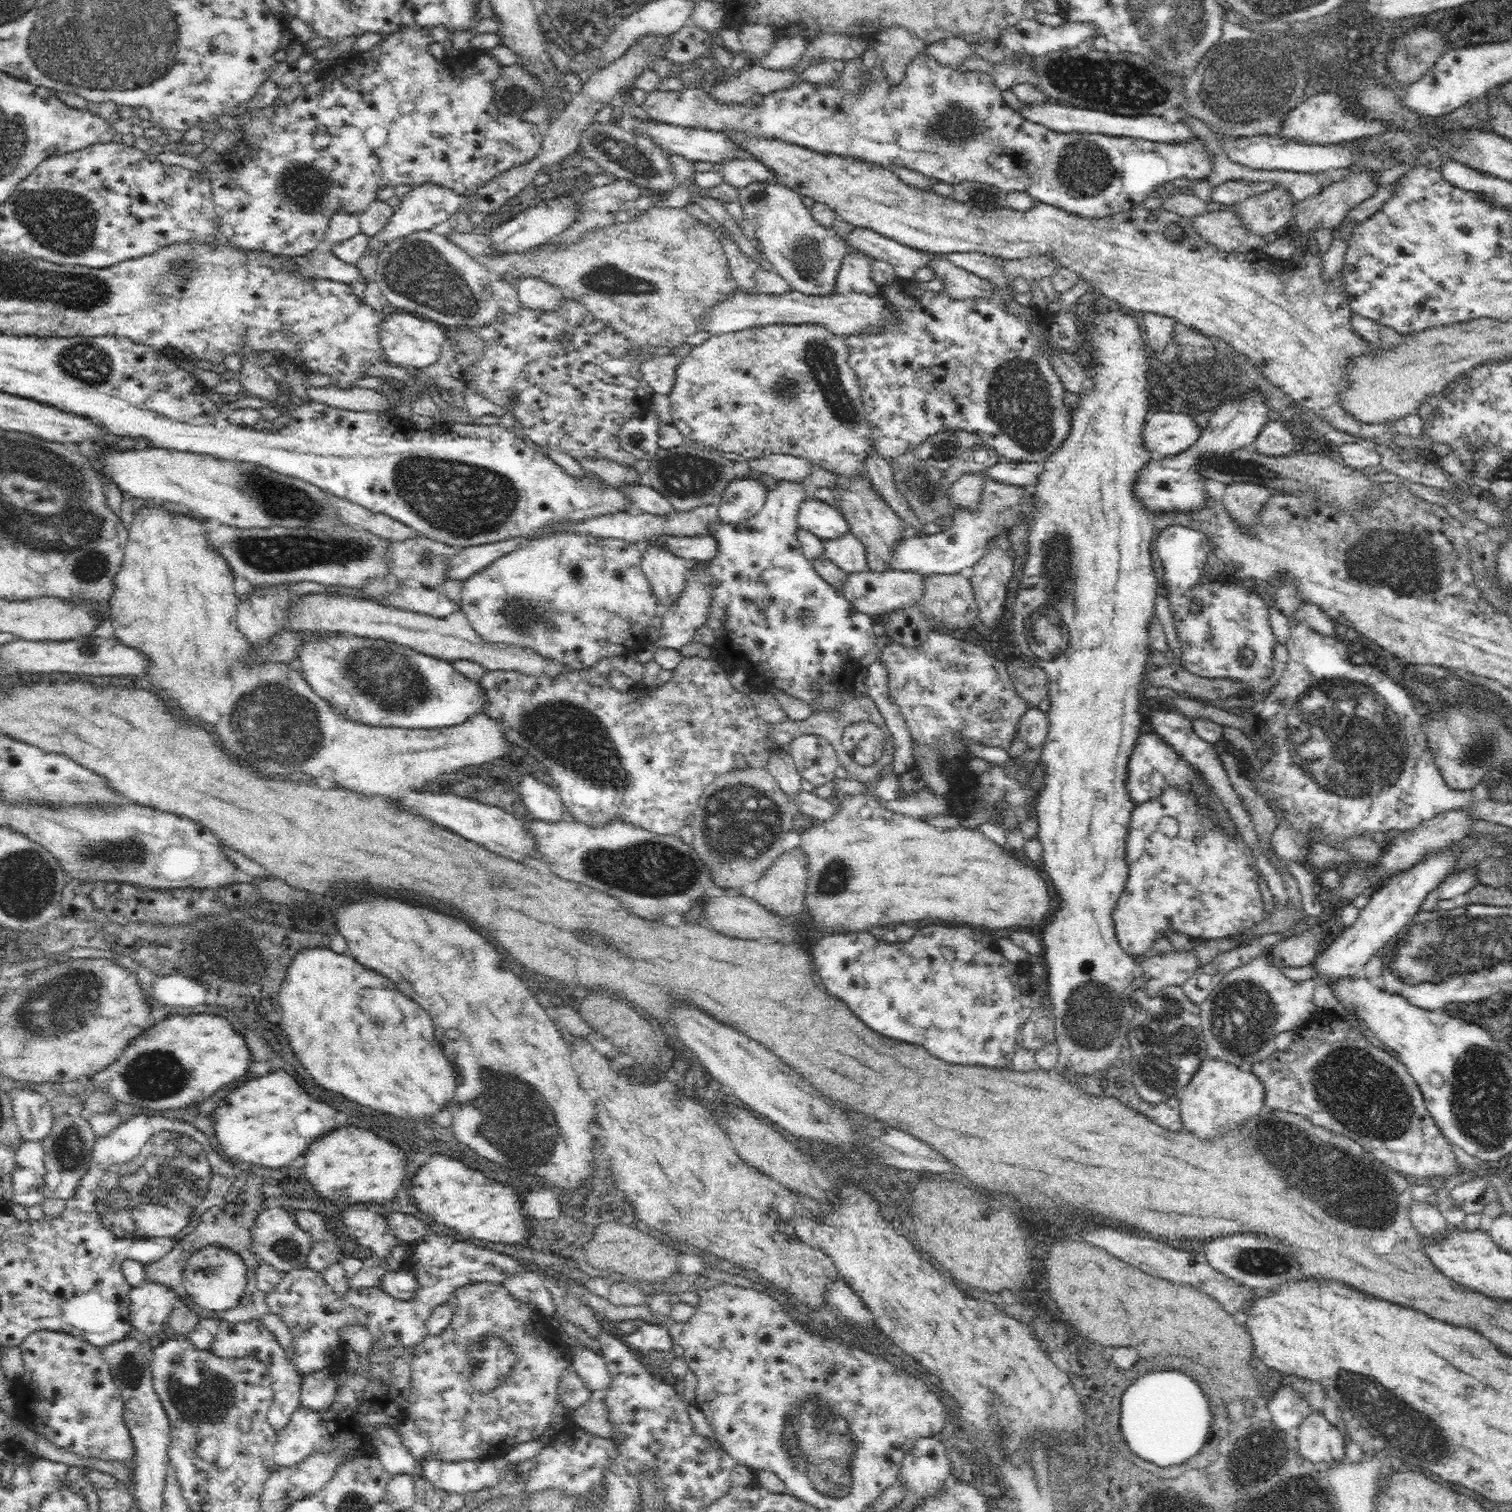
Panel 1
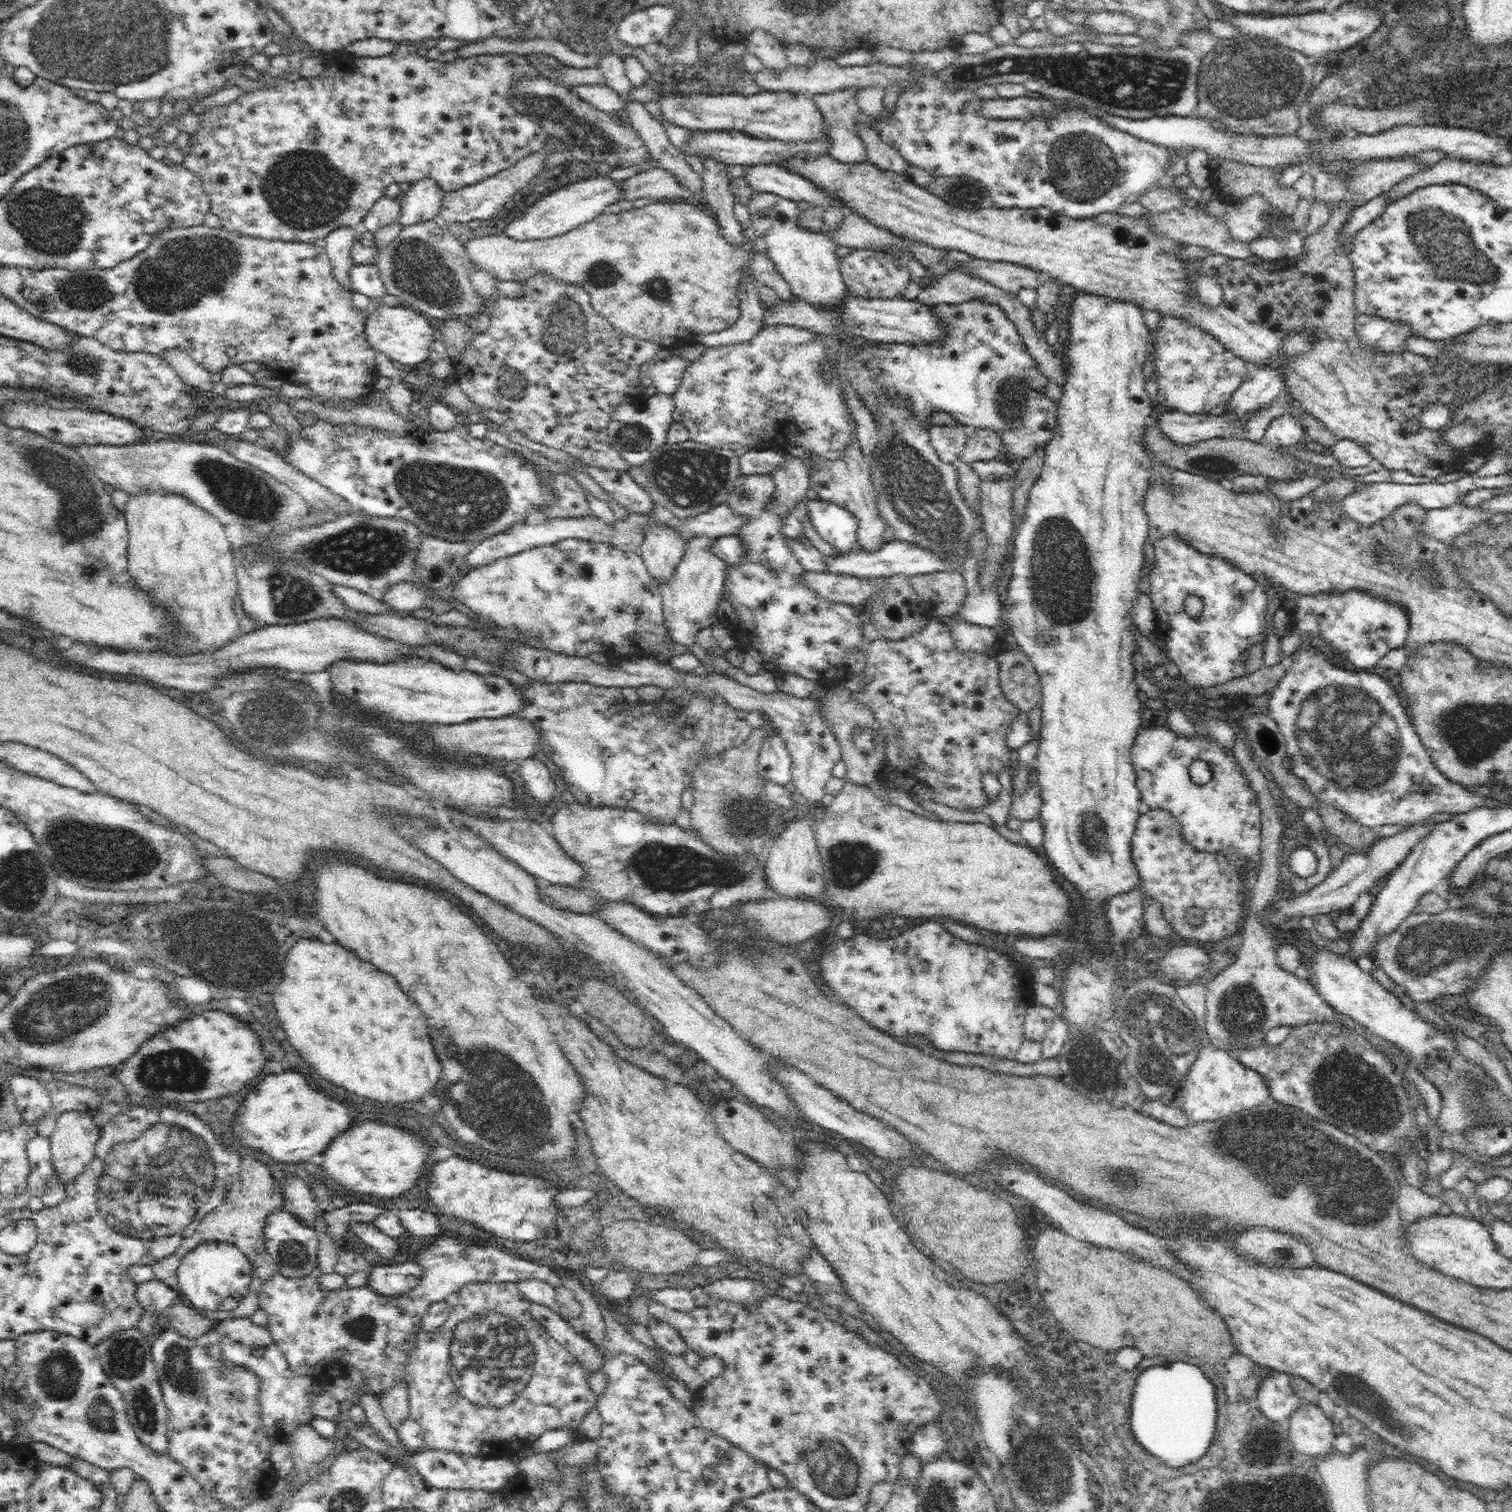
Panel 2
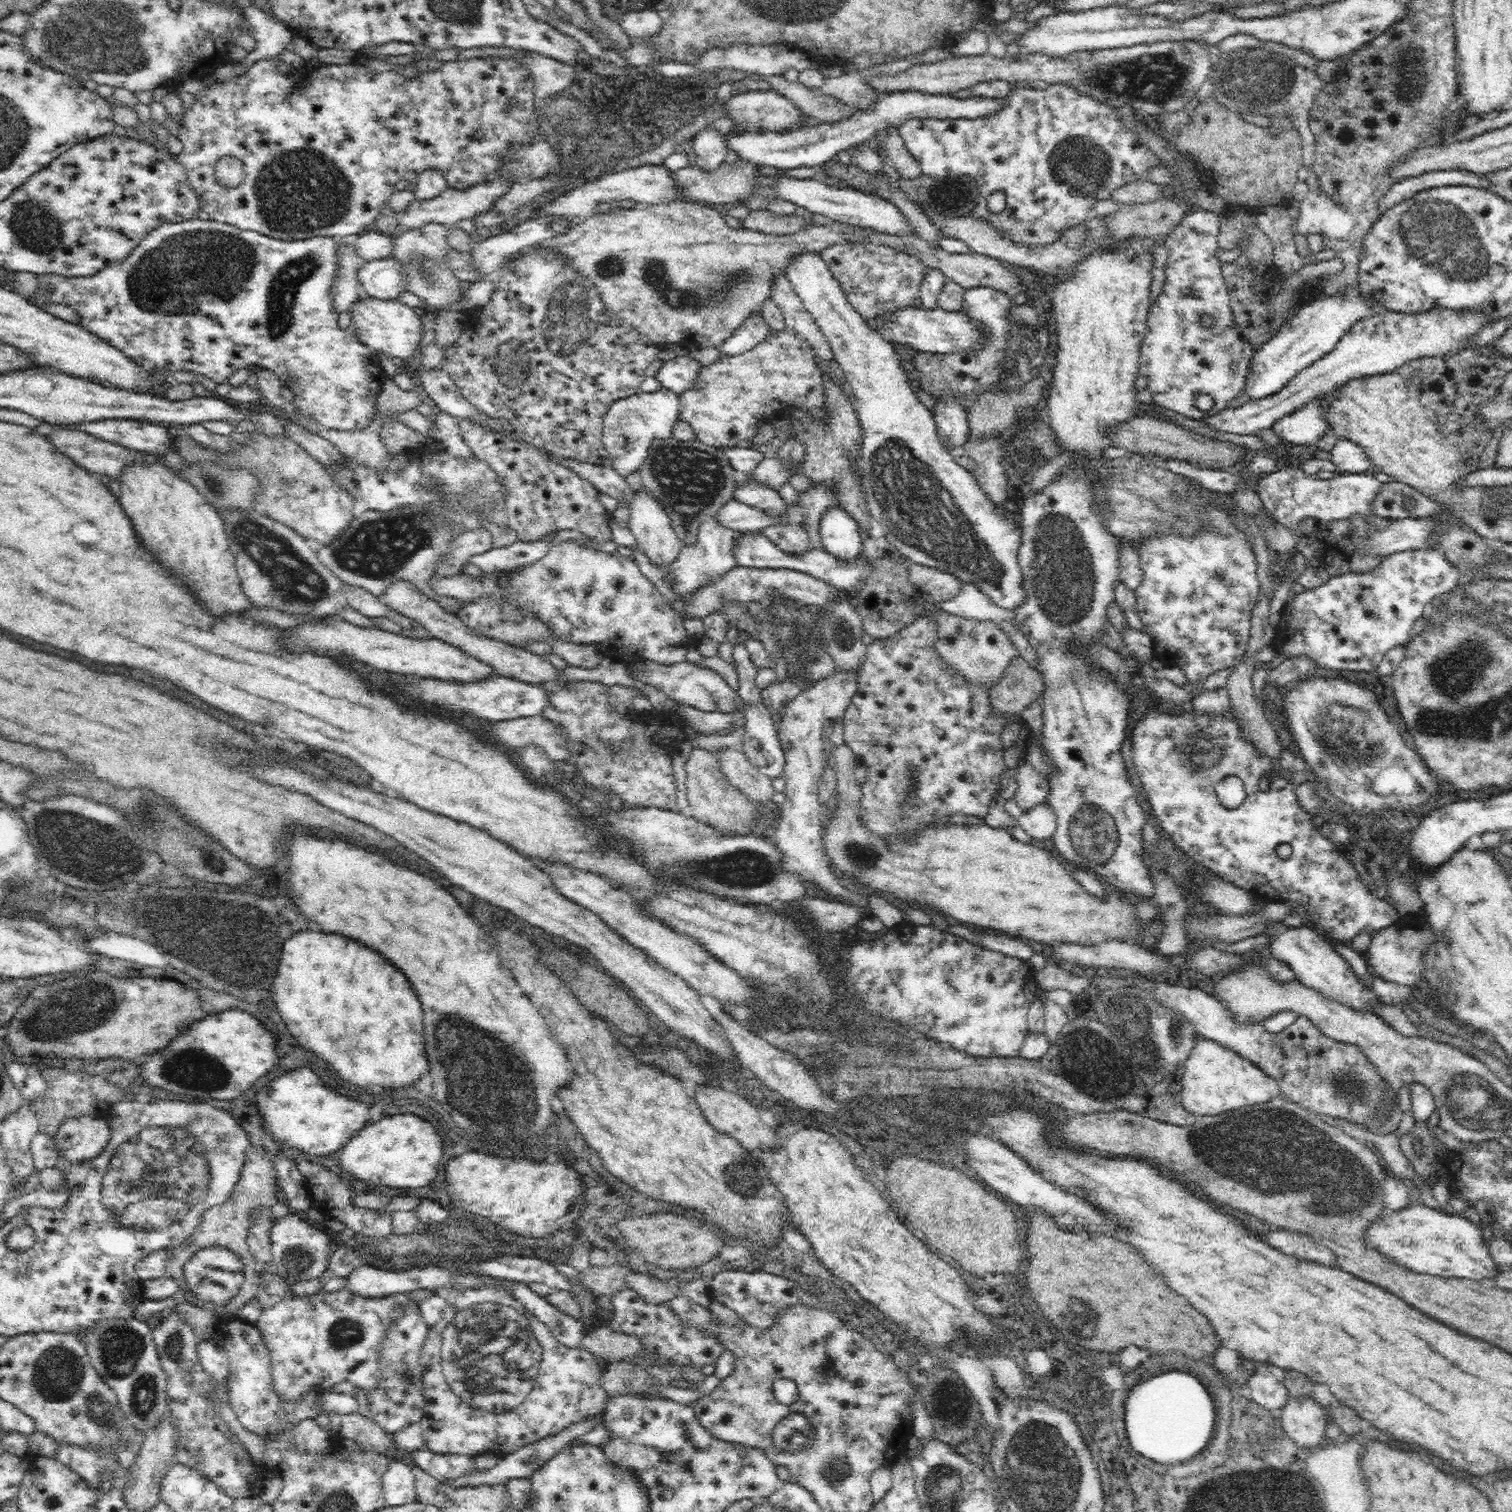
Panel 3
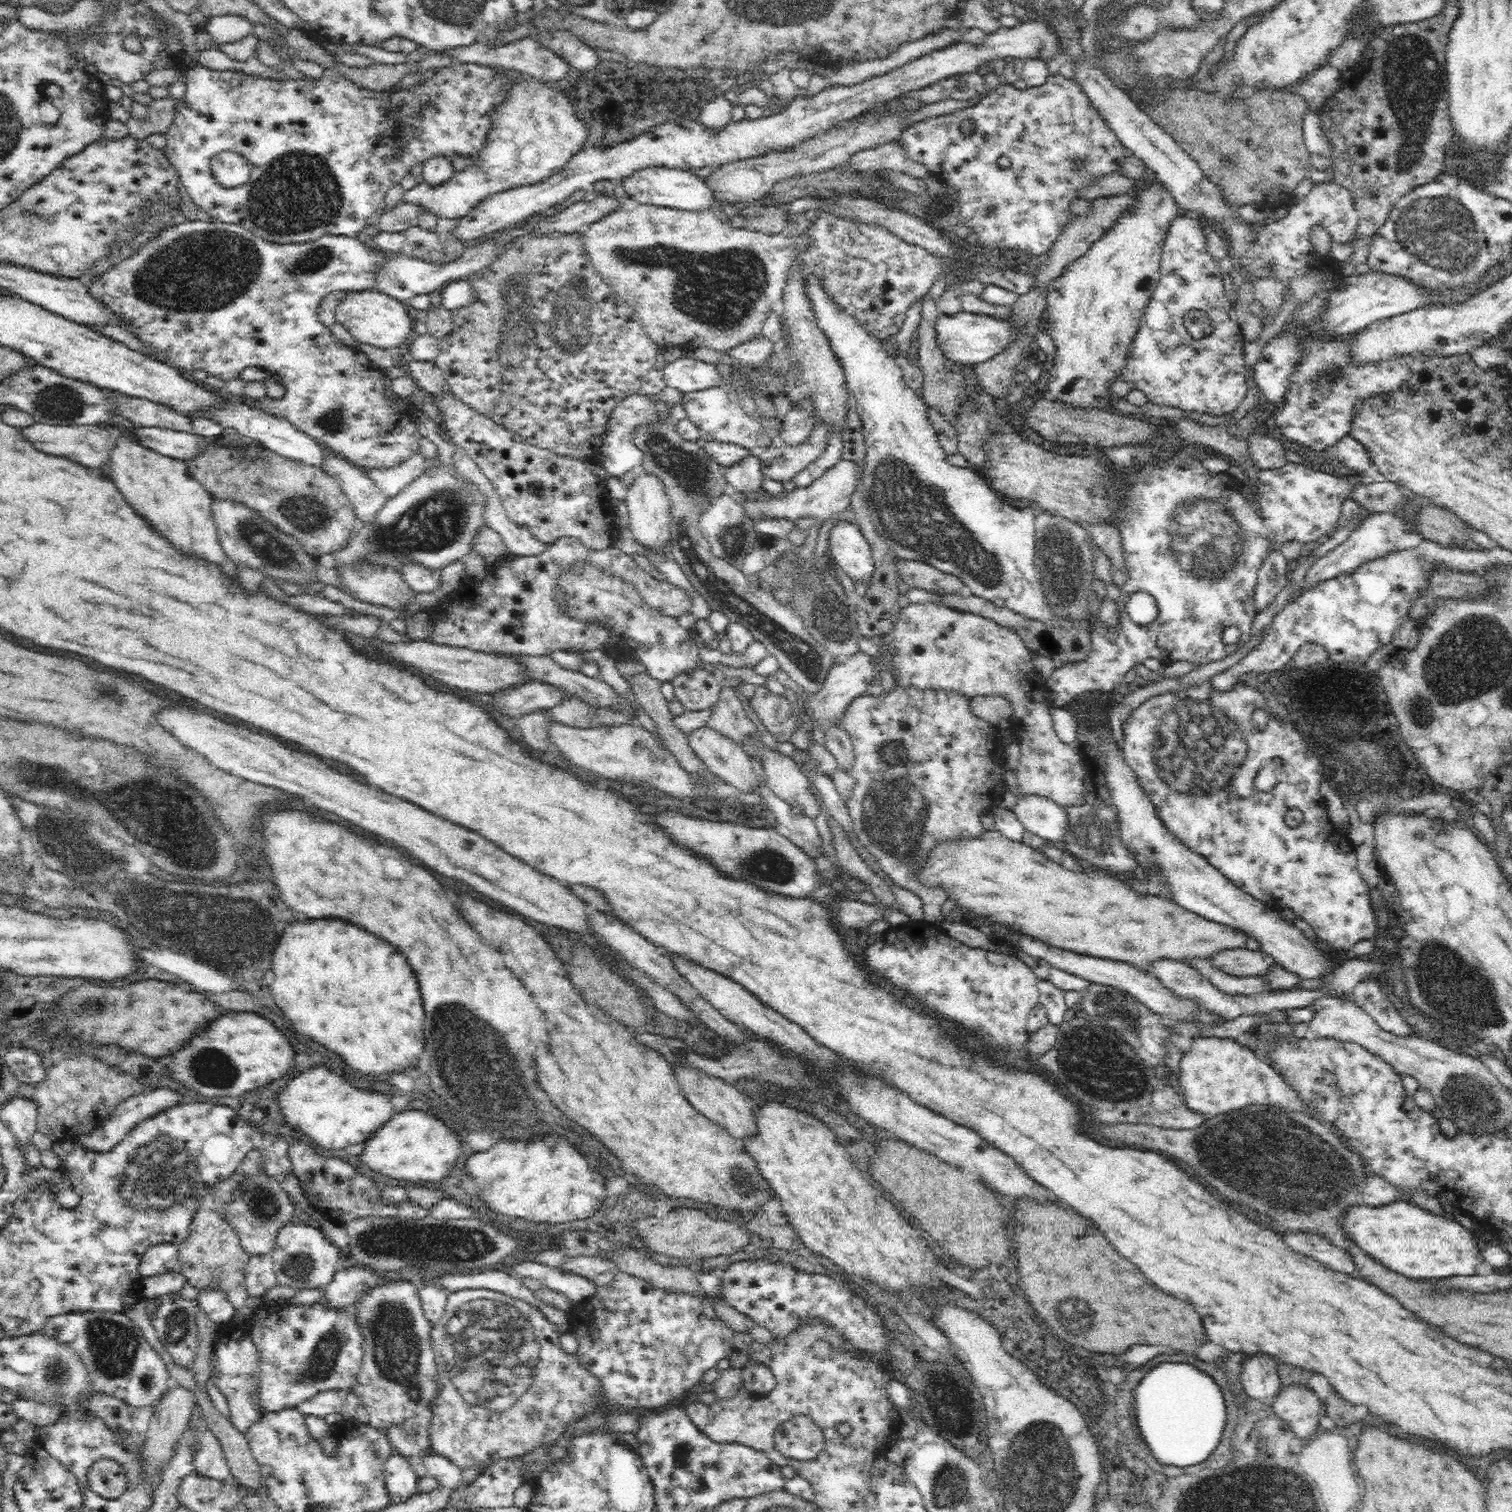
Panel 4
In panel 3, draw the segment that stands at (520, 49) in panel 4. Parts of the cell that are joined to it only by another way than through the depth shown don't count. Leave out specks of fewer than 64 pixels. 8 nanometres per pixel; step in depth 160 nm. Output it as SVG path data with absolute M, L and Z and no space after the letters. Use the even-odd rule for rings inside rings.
M528 53L526 57L515 57L528 65L535 76L536 98L547 98L559 93L567 93L577 79L574 64L564 63L538 53Z

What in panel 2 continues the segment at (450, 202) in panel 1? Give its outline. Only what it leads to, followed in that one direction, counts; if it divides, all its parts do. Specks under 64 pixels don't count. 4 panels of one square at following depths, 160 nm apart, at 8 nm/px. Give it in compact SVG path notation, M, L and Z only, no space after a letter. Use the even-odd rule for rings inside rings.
M422 179L411 185L399 195L400 212L398 224L404 228L425 222L440 221L441 210L445 201L445 190L442 190L432 179Z

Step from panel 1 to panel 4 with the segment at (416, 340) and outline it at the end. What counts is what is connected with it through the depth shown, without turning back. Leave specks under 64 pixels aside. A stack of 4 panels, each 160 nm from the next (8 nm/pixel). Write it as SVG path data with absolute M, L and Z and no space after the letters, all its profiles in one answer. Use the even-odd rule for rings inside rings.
M370 289L348 291L335 313L337 320L351 330L356 342L371 344L390 352L395 352L408 340L416 323L414 312L407 303Z

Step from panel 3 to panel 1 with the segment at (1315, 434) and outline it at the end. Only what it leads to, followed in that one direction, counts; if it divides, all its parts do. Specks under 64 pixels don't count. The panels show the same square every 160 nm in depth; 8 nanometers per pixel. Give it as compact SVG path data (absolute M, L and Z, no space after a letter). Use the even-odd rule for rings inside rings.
M1268 421L1256 439L1256 453L1266 457L1283 457L1294 453L1290 431L1279 421Z

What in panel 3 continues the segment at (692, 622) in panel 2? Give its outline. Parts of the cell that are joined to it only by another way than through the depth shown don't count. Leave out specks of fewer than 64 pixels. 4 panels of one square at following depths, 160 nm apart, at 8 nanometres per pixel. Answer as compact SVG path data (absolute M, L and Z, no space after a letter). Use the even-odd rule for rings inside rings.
M712 520L704 521L698 527L694 542L686 542L677 560L669 564L666 569L652 564L644 552L636 547L636 543L630 546L630 554L638 561L646 577L656 586L666 603L685 620L686 618L694 618L691 616L690 606L692 606L693 597L700 594L698 590L720 580L722 576L736 567L736 561L732 556L732 544L734 544L734 538L739 534L720 527Z

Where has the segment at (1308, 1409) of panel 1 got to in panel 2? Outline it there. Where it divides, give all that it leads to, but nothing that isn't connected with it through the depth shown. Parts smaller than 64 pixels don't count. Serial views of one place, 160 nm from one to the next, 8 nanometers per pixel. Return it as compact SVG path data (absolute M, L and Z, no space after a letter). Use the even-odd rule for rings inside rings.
M1273 1372L1264 1379L1258 1393L1258 1402L1262 1414L1277 1426L1280 1422L1289 1421L1302 1406L1290 1386L1290 1375L1285 1372Z

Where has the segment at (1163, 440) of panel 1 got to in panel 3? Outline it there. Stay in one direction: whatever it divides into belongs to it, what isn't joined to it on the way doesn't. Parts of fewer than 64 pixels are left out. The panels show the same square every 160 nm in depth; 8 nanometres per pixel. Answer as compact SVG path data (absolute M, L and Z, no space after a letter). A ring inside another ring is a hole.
M1432 311L1431 314L1424 315L1404 315L1397 312L1373 312L1368 316L1358 318L1336 343L1336 346L1318 360L1315 360L1310 366L1307 366L1299 372L1287 386L1284 386L1280 392L1261 398L1260 400L1250 400L1242 405L1232 404L1216 414L1200 418L1204 426L1208 426L1214 432L1228 432L1228 434L1240 434L1240 436L1256 436L1262 430L1272 428L1279 420L1285 416L1304 408L1310 401L1321 396L1324 392L1330 392L1334 388L1344 385L1352 376L1360 377L1366 374L1378 372L1392 372L1400 366L1404 366L1414 358L1422 356L1434 356L1444 354L1444 352L1458 352L1466 348L1466 340L1471 338L1479 329L1483 328L1484 319L1476 318L1476 315L1464 314L1456 315L1448 311Z

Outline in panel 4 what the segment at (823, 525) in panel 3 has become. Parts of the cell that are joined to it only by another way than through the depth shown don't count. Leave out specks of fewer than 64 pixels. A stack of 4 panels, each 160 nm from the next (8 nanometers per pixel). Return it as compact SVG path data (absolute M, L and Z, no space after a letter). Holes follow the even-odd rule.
M838 519L828 532L828 542L828 552L849 577L869 582L874 571L874 561L870 545L857 522Z

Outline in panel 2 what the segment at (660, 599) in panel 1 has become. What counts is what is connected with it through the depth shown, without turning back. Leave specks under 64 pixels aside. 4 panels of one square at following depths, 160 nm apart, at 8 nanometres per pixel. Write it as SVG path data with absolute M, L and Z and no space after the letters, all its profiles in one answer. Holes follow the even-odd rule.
M656 527L647 532L647 538L638 553L649 576L660 587L672 582L688 543L668 527Z

